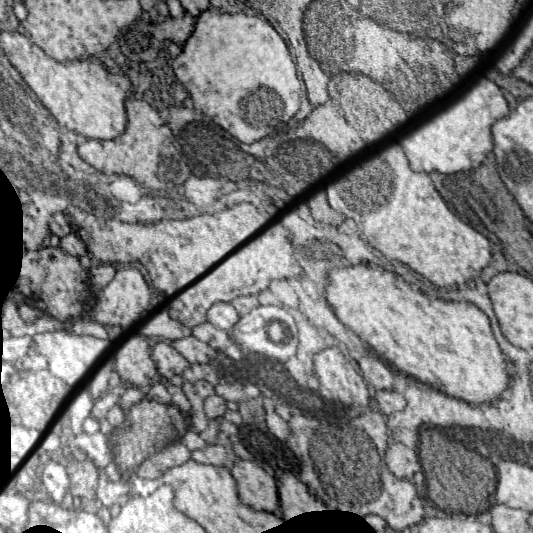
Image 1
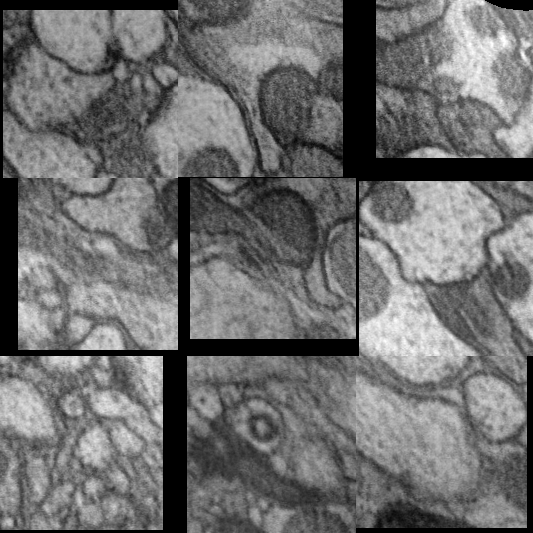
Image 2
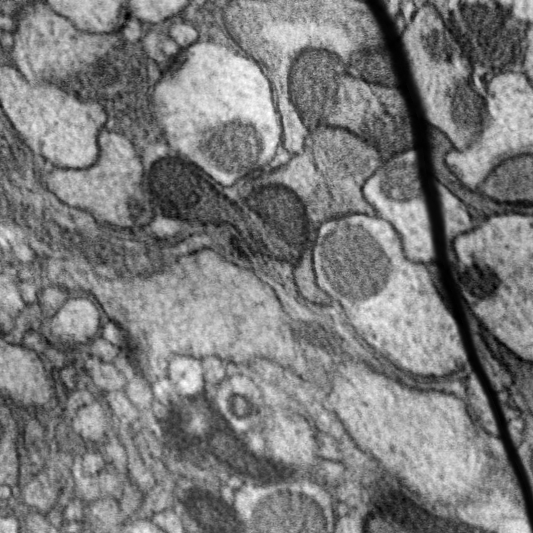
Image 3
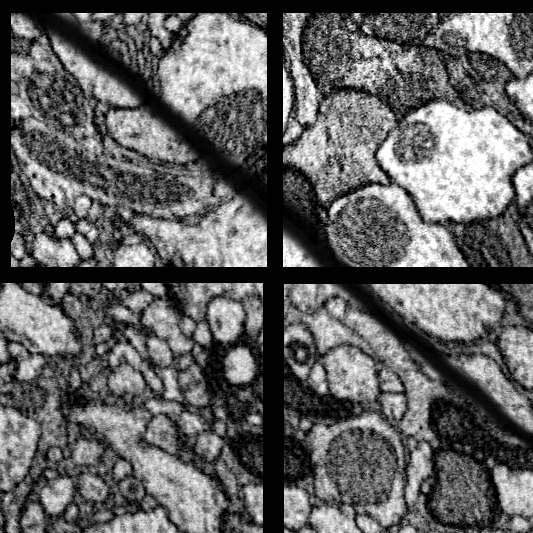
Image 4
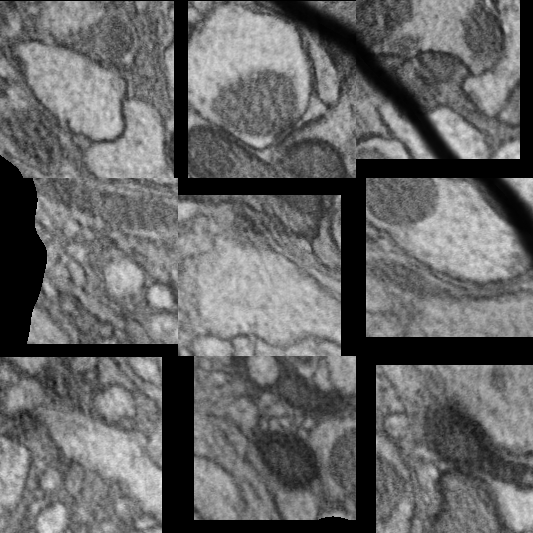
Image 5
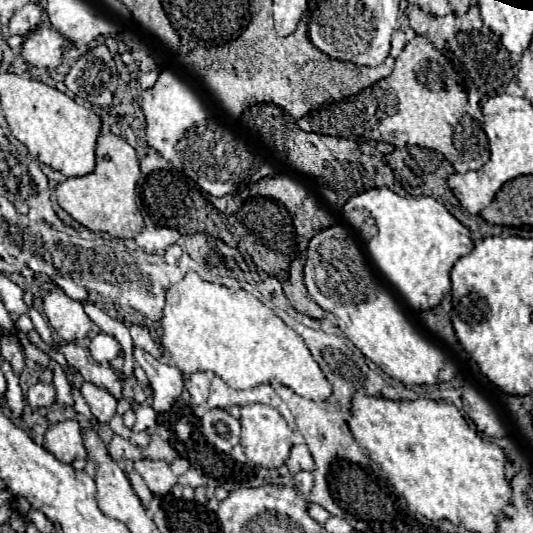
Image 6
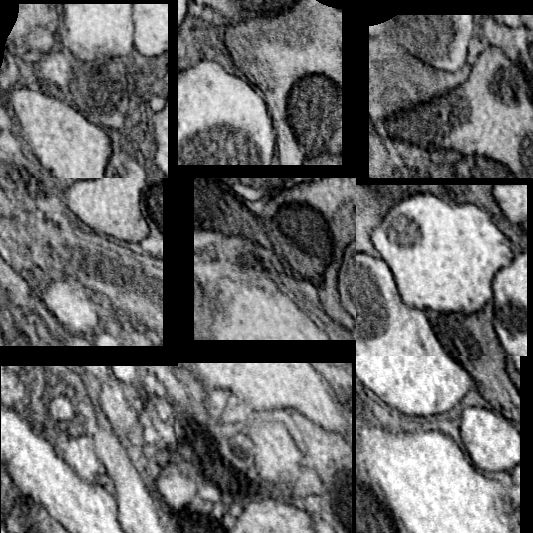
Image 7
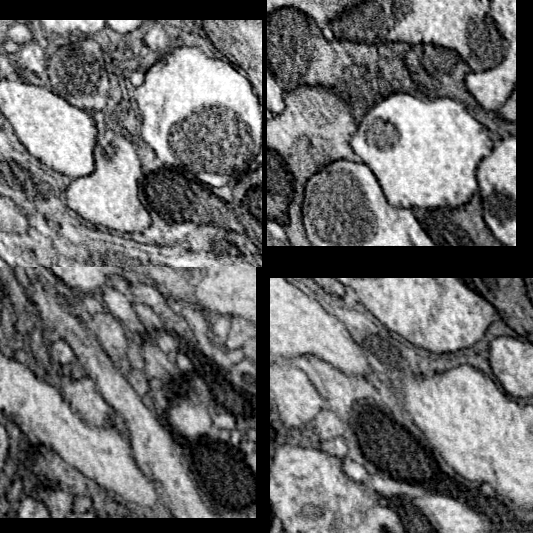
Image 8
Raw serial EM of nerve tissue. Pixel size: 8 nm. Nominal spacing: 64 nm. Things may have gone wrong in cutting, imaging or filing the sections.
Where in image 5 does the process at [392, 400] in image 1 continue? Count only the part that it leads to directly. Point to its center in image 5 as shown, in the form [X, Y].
[396, 425]

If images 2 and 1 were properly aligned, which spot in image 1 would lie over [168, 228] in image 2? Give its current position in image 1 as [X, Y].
[184, 166]

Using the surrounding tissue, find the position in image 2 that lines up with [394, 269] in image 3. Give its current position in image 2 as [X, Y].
[393, 289]

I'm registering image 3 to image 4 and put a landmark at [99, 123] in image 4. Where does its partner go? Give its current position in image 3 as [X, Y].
[47, 180]

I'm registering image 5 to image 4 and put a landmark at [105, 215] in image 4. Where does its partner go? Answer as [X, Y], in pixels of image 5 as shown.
[93, 236]

